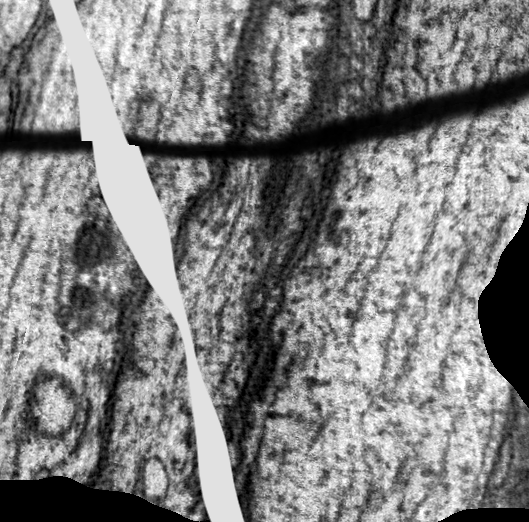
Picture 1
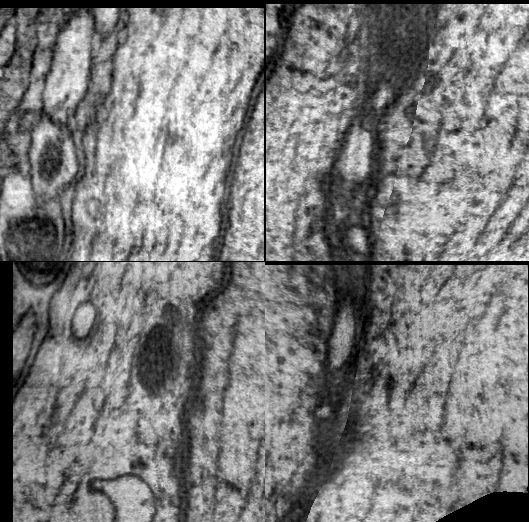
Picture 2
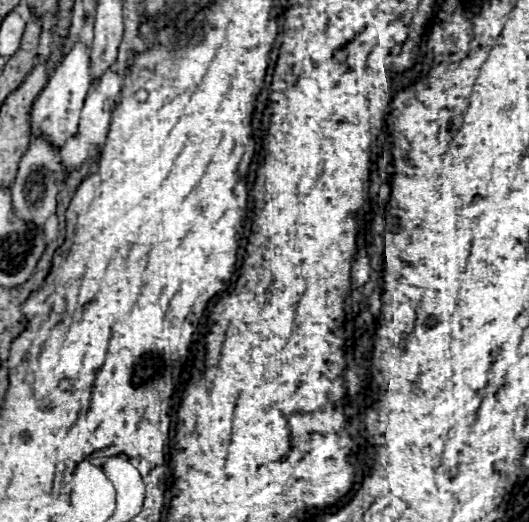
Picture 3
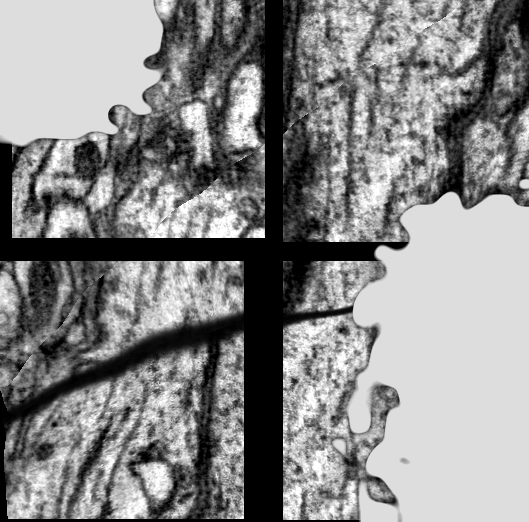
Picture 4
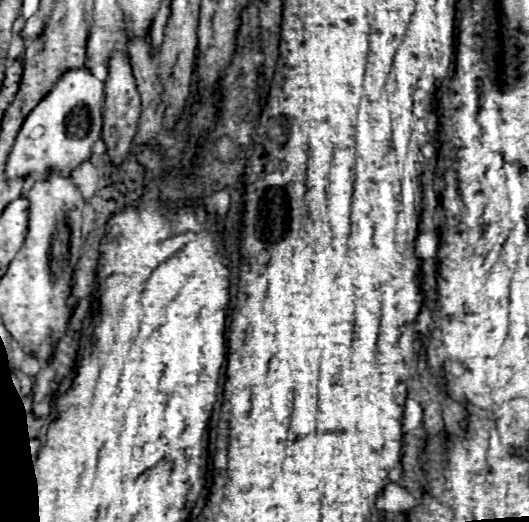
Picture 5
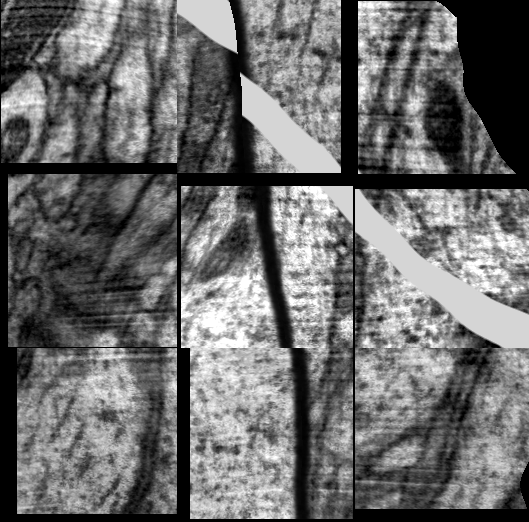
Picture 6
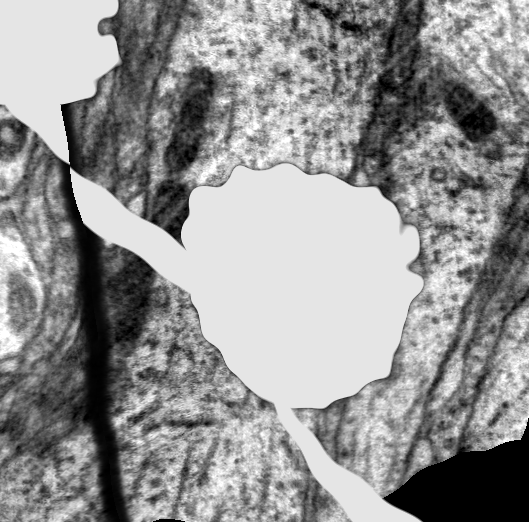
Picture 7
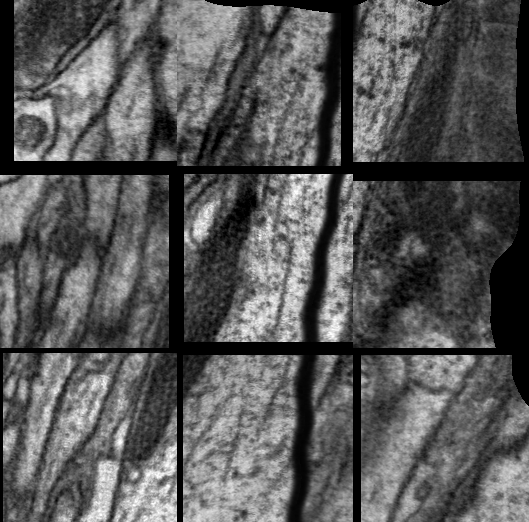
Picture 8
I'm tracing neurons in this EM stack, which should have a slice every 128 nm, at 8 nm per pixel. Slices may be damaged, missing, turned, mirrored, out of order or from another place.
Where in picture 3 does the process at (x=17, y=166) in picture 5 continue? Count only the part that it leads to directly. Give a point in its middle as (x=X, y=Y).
(x=58, y=110)

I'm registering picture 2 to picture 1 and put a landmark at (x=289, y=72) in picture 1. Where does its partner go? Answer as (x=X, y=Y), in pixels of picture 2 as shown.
(x=287, y=123)

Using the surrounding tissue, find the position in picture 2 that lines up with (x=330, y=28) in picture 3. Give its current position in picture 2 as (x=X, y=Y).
(x=331, y=46)

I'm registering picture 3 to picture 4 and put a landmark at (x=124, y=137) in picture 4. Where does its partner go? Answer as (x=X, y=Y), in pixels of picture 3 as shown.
(x=97, y=109)

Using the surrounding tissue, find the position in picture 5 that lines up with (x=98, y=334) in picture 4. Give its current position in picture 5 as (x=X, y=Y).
(x=95, y=260)

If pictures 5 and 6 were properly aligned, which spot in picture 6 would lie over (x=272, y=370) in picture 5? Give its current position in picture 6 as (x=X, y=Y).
(x=210, y=382)

